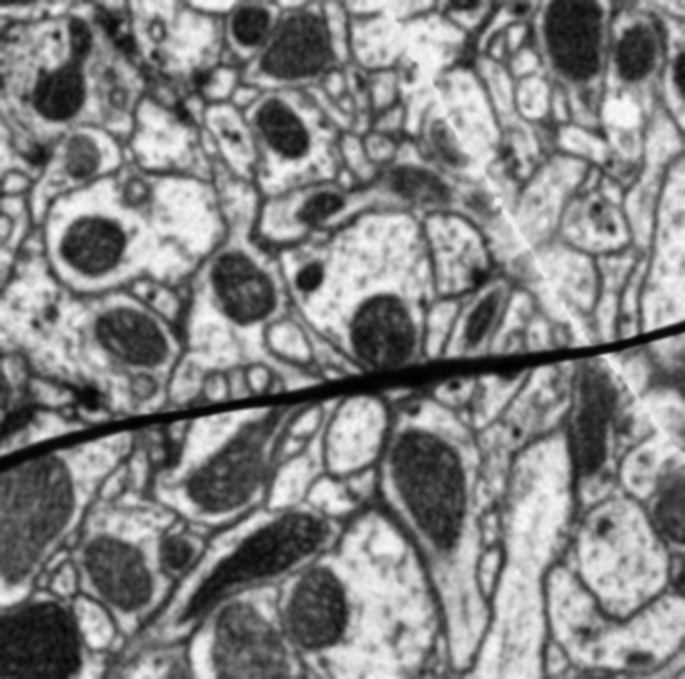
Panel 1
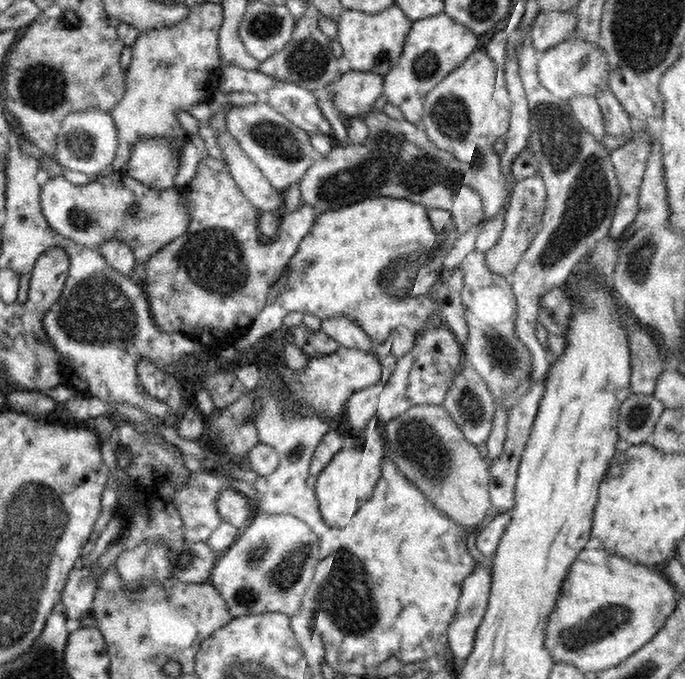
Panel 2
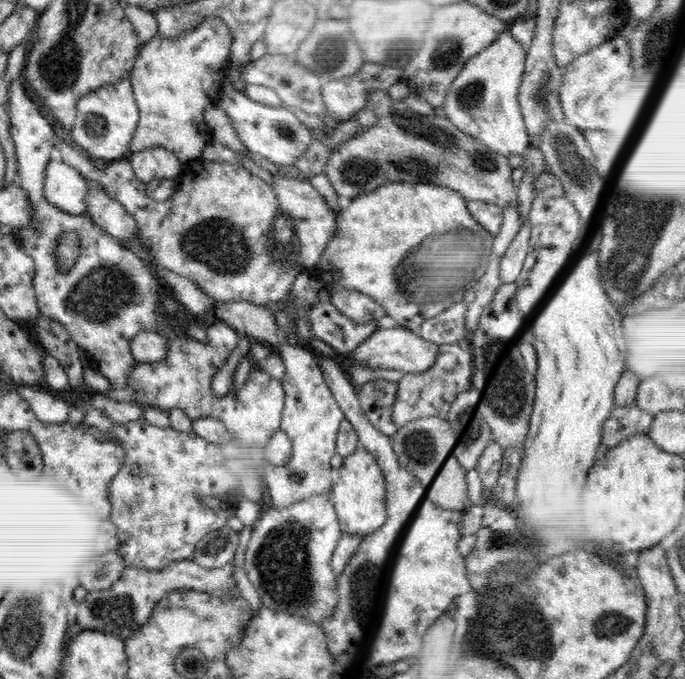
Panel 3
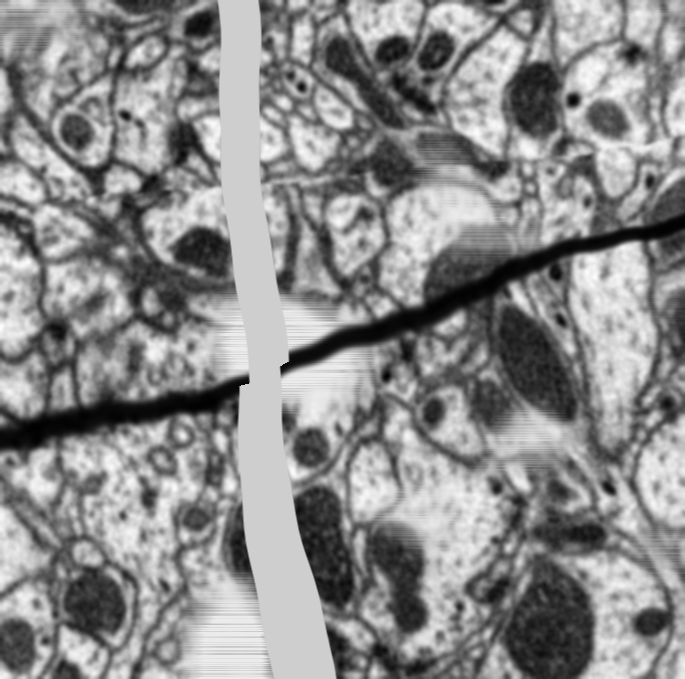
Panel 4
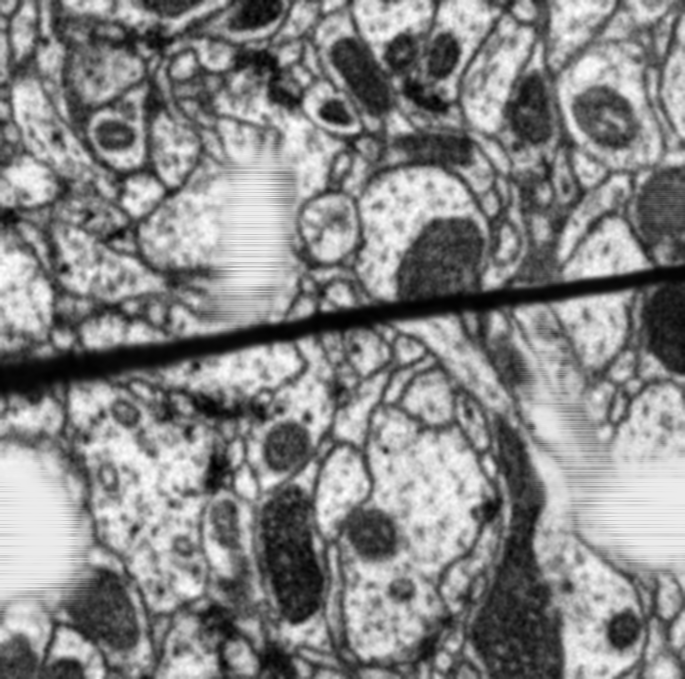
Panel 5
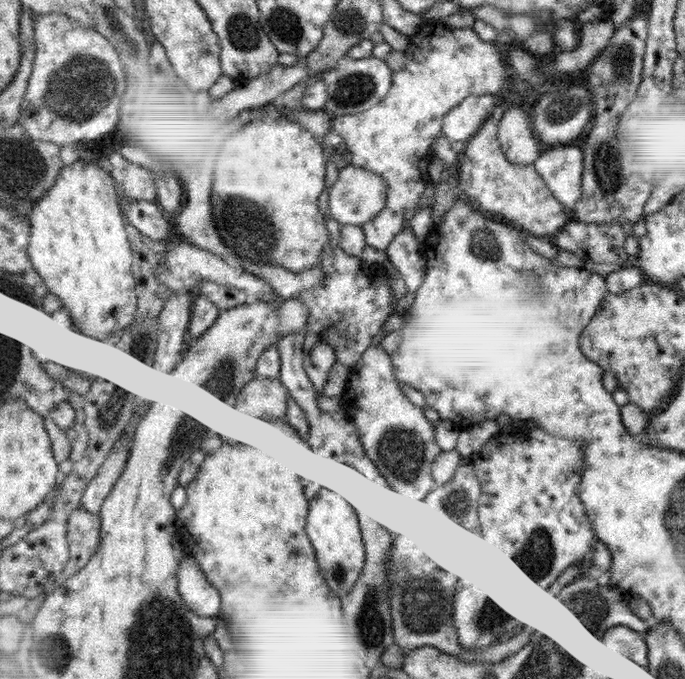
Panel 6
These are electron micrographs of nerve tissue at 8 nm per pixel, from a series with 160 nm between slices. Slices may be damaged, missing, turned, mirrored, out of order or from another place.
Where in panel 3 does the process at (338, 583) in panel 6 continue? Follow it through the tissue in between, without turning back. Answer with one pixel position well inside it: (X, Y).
(359, 502)

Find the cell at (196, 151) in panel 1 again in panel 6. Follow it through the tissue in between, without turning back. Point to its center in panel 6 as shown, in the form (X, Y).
(561, 169)

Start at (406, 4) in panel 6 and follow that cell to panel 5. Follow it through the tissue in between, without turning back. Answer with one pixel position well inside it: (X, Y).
(260, 9)

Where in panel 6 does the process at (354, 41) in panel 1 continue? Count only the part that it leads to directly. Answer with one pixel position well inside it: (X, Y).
(292, 8)

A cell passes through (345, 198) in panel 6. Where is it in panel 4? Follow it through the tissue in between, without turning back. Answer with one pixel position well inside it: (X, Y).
(356, 227)

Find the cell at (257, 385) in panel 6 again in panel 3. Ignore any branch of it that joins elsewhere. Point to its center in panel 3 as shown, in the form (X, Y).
(428, 448)

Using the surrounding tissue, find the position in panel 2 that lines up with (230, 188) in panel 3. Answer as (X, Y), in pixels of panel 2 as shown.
(220, 200)

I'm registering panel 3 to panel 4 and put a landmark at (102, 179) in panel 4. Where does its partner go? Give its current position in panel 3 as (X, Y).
(129, 169)

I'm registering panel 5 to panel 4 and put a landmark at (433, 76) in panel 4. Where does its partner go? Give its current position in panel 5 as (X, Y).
(436, 79)

